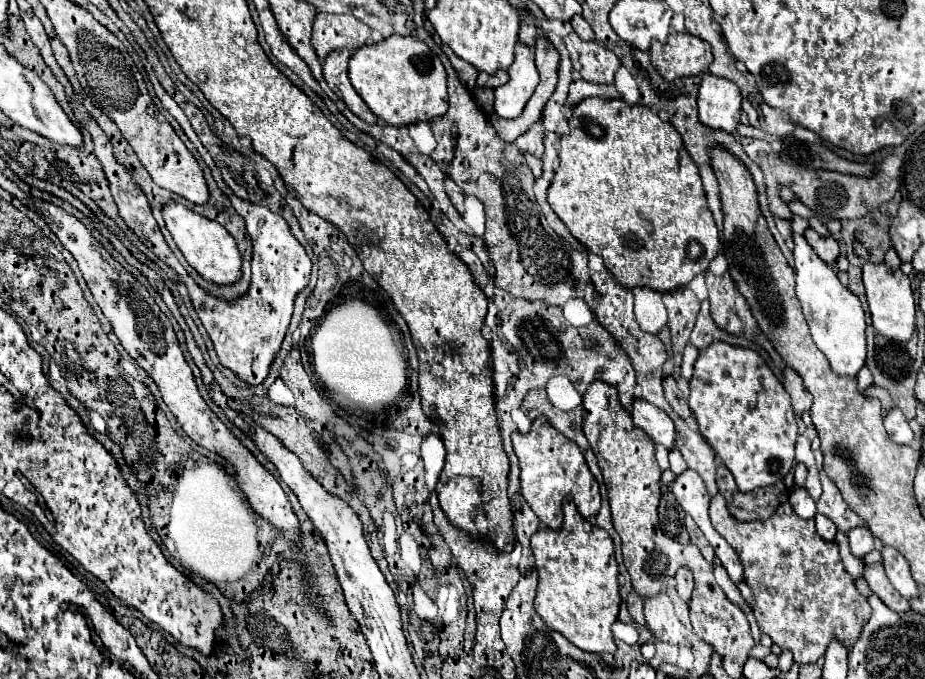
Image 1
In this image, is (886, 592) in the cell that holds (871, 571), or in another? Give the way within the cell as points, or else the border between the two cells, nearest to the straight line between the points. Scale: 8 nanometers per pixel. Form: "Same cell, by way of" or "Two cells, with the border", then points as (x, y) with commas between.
Same cell, by way of (880, 583)

